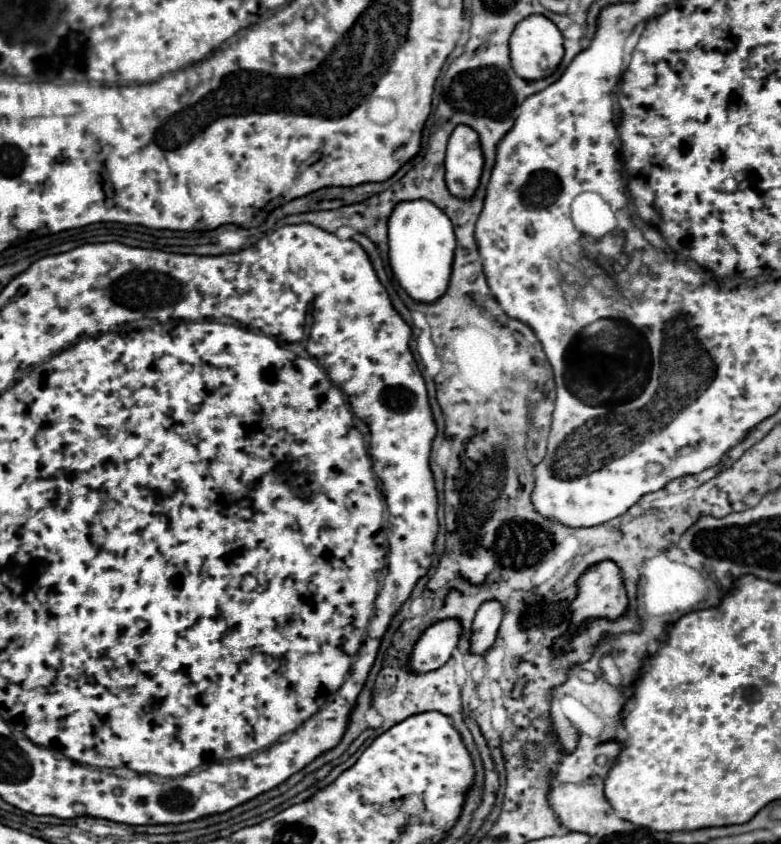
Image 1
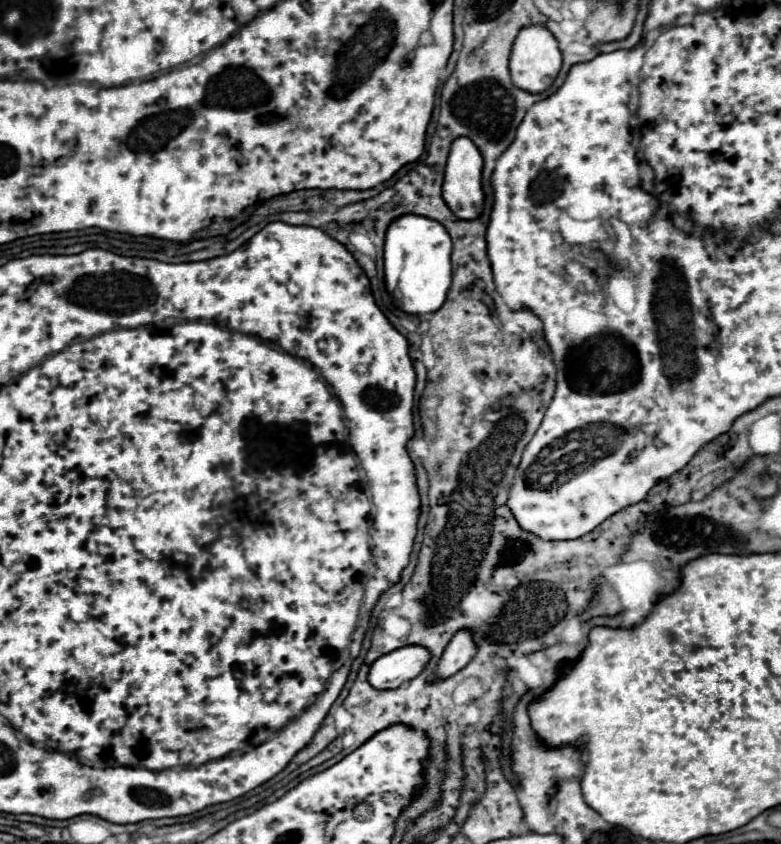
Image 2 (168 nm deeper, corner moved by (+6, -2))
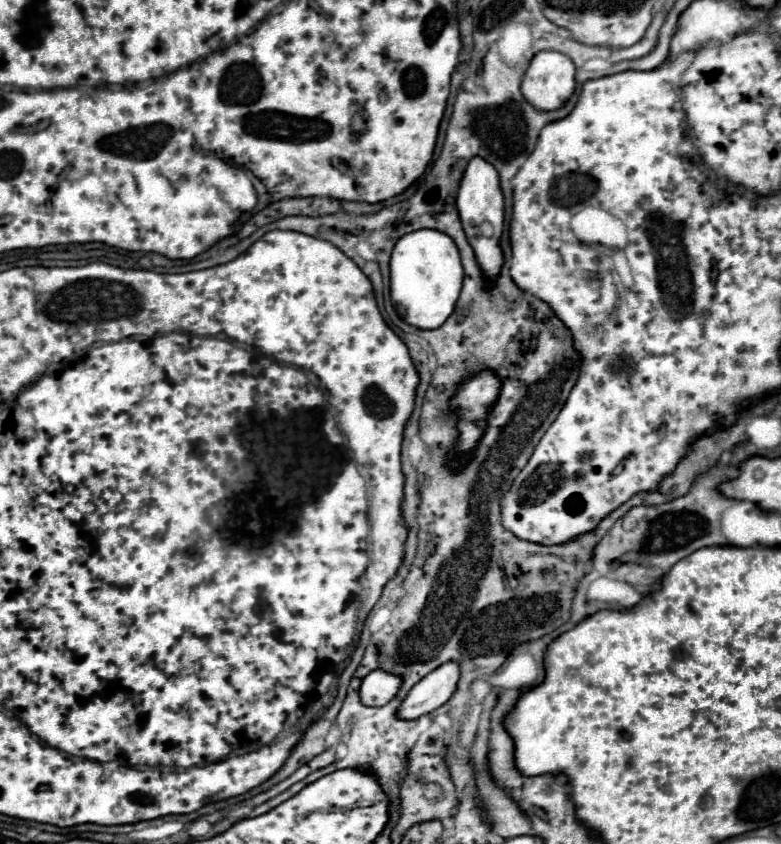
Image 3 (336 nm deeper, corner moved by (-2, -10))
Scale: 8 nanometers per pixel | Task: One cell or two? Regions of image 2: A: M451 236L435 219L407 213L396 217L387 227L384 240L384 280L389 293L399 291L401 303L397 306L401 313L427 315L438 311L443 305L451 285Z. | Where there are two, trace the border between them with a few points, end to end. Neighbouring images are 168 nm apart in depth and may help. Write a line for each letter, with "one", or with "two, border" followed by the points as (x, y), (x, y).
A: one

